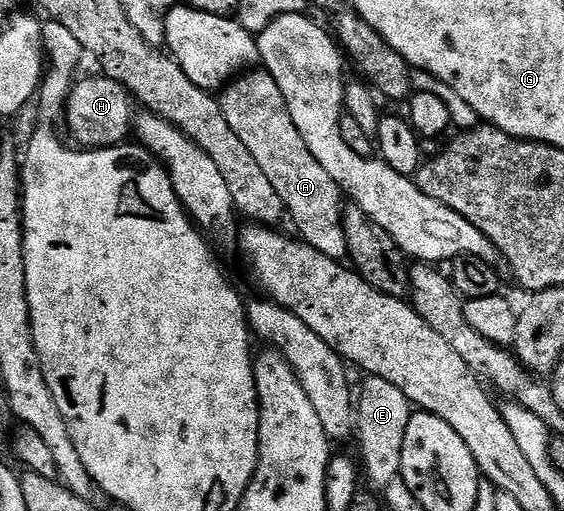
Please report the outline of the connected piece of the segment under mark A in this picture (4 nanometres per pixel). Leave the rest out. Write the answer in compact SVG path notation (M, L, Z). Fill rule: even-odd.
M251 69L221 88L220 102L224 121L232 125L232 133L244 141L244 149L252 153L272 189L280 193L280 201L284 201L294 222L297 238L312 245L312 249L320 249L324 257L345 260L346 238L342 228L344 196L336 181L332 181L321 167L320 161L308 153L308 145L304 145L304 137L300 137L300 129L296 129L292 121L292 113L288 113L280 85L276 85L264 69Z

